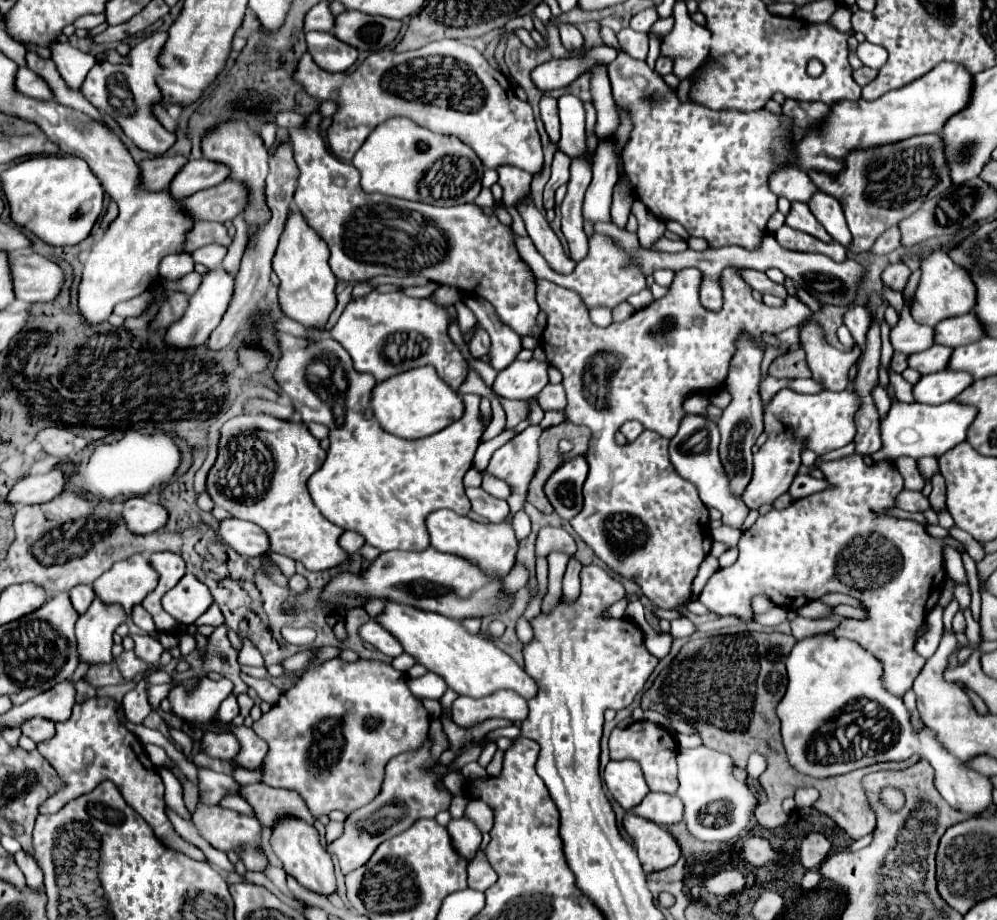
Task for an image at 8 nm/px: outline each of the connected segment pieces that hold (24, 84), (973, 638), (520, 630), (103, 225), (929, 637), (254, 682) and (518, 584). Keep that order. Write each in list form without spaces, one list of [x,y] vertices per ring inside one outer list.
[[[26,67],[18,69],[16,85],[18,85],[18,91],[26,93],[28,97],[42,99],[42,101],[54,99],[54,93],[52,93],[52,89],[46,85],[46,81],[44,81],[44,79],[42,79],[38,73],[34,73],[34,71],[26,69]]]
[[[968,608],[963,611],[964,617],[966,619],[966,630],[965,635],[967,636],[967,639],[970,644],[978,644],[981,642],[980,639],[980,626],[979,623],[976,622],[972,617],[972,612]]]
[[[520,617],[520,619],[518,619],[518,623],[516,623],[516,635],[518,635],[518,639],[520,639],[522,643],[528,643],[528,641],[532,639],[532,627],[530,627],[530,623],[526,621],[526,617]]]
[[[110,199],[108,209],[106,209],[106,213],[104,213],[102,221],[100,221],[100,231],[108,229],[108,225],[110,225],[110,223],[112,223],[116,217],[118,217],[118,205],[116,205],[116,201],[112,201],[112,199]]]
[[[936,605],[930,613],[928,613],[928,619],[930,619],[930,629],[918,639],[916,643],[916,651],[922,655],[922,657],[932,657],[934,651],[938,649],[940,645],[940,639],[942,639],[942,605]]]
[[[242,675],[242,681],[244,681],[248,687],[254,688],[262,701],[272,705],[278,702],[281,691],[268,680]]]
[[[514,565],[514,569],[504,577],[504,593],[516,593],[518,589],[522,589],[528,581],[528,571],[524,565]]]

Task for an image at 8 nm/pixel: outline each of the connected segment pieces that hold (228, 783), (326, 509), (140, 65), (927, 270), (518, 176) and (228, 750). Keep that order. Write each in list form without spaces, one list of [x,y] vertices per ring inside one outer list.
[[[200,769],[200,797],[204,803],[220,803],[226,795],[240,795],[240,783],[232,777],[214,773],[210,769]]]
[[[288,333],[278,335],[282,357],[276,367],[276,381],[280,389],[290,397],[294,409],[300,413],[302,421],[318,421],[330,429],[330,449],[324,465],[308,479],[308,491],[314,505],[320,513],[342,529],[352,529],[366,539],[368,545],[380,551],[424,551],[430,547],[430,537],[426,529],[426,517],[438,509],[450,509],[458,515],[466,515],[470,511],[470,501],[464,493],[462,477],[472,467],[472,459],[480,437],[486,429],[480,415],[480,397],[478,395],[462,395],[464,415],[442,429],[440,433],[422,437],[422,439],[400,439],[380,429],[378,421],[364,419],[364,409],[370,403],[370,391],[376,385],[376,379],[370,373],[358,373],[352,367],[350,355],[342,345],[334,339],[320,337],[292,337]]]
[[[160,31],[134,45],[126,55],[130,63],[112,65],[108,61],[96,61],[96,65],[86,75],[86,85],[82,85],[80,89],[82,95],[86,95],[86,99],[96,109],[108,113],[122,127],[126,137],[130,137],[140,149],[148,153],[164,153],[174,143],[174,135],[166,131],[164,125],[152,113],[154,105],[162,105],[162,91],[156,83],[156,77],[162,73],[160,53],[166,45],[166,39],[168,33]]]
[[[934,251],[928,257],[924,257],[922,263],[920,263],[920,271],[922,271],[920,285],[918,285],[918,289],[914,293],[914,299],[912,299],[912,317],[914,317],[914,321],[934,327],[942,319],[964,315],[964,313],[972,311],[974,297],[976,297],[974,283],[970,281],[966,271],[962,271],[958,265],[954,265],[950,261],[950,257],[946,253]]]
[[[504,165],[502,169],[498,169],[498,183],[504,189],[504,197],[502,201],[508,207],[516,207],[522,203],[522,197],[526,199],[530,195],[530,183],[532,183],[532,175],[522,171],[522,169],[514,169],[510,165]]]
[[[204,733],[200,741],[200,751],[214,759],[232,761],[234,753],[238,753],[238,741],[234,741],[230,733]]]

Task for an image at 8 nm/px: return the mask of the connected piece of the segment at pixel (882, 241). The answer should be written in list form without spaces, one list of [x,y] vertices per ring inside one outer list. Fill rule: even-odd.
[[[890,227],[886,233],[882,233],[876,243],[872,245],[872,253],[878,253],[878,255],[884,255],[884,253],[890,253],[894,249],[898,249],[902,245],[900,241],[900,229],[898,227]]]

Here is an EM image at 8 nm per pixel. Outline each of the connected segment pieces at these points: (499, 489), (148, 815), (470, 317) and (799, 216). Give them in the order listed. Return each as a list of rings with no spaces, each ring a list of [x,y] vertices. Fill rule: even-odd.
[[[484,473],[482,489],[486,489],[490,495],[500,497],[500,499],[508,499],[508,497],[510,497],[510,487],[508,487],[508,483],[504,483],[502,479],[498,479],[498,477],[490,475],[490,473]]]
[[[90,697],[82,703],[76,703],[72,717],[56,723],[56,735],[48,741],[38,743],[38,753],[56,769],[58,777],[64,783],[52,797],[48,797],[38,807],[40,813],[56,813],[68,799],[74,799],[82,793],[90,793],[100,781],[110,779],[120,789],[126,803],[148,821],[158,839],[166,841],[166,845],[186,853],[192,859],[204,859],[202,849],[182,839],[176,833],[172,821],[168,819],[164,803],[164,783],[158,771],[154,769],[152,761],[144,753],[142,741],[138,741],[134,733],[130,733],[124,725],[120,725],[116,717],[114,699]]]
[[[462,301],[456,302],[455,308],[458,315],[460,331],[462,331],[462,335],[466,335],[466,333],[476,325],[476,317],[474,317],[474,313],[472,313],[472,311],[470,311]]]
[[[792,203],[792,209],[786,217],[786,225],[790,225],[792,229],[798,229],[798,231],[804,231],[824,243],[832,243],[832,237],[826,233],[826,229],[818,223],[818,219],[812,215],[812,211],[808,209],[806,203]]]

